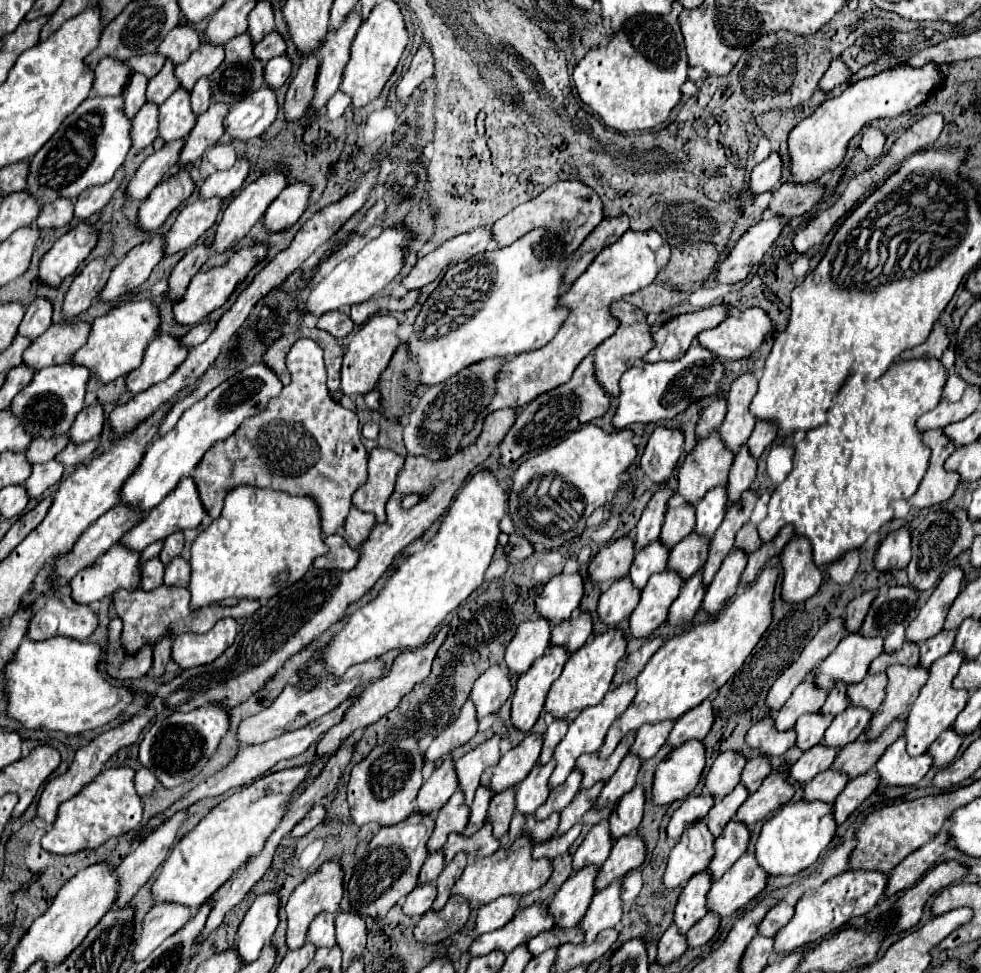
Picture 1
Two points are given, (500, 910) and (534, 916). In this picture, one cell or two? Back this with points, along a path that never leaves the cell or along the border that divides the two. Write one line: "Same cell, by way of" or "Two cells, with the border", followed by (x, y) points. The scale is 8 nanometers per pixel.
Two cells, with the border (480, 935), (495, 932), (497, 929), (503, 928), (517, 914), (517, 911), (520, 910)

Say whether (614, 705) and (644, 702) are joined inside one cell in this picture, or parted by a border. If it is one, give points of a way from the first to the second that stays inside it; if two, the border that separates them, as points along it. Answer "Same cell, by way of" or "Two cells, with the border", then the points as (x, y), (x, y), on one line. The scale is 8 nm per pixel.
Two cells, with the border (598, 752), (612, 724), (615, 724), (624, 715), (624, 712), (628, 711), (630, 704), (632, 704), (632, 700), (634, 700), (637, 692), (635, 683)

